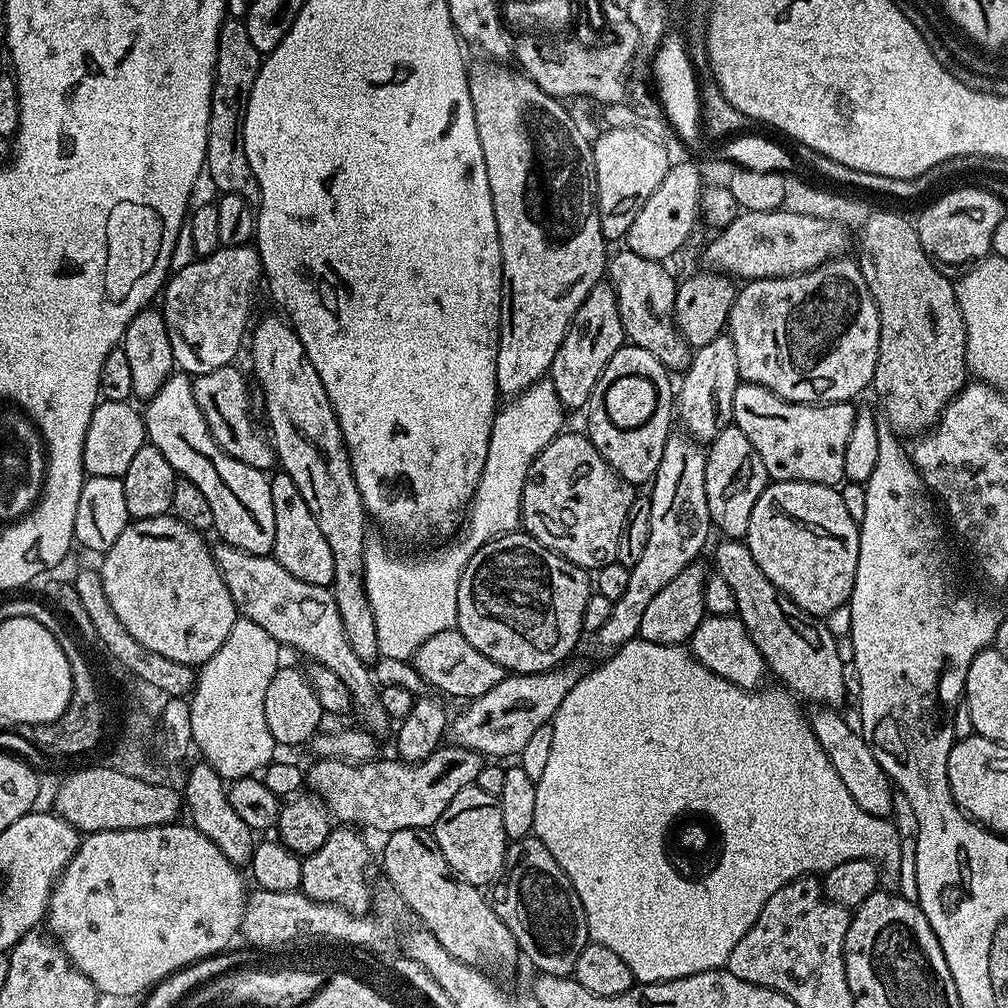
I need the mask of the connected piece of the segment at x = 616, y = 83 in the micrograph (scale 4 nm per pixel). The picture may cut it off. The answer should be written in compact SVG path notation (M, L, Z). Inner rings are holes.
M524 41L520 45L520 59L516 64L519 71L531 78L546 94L557 98L589 96L590 99L597 100L597 105L603 106L625 103L624 95L629 88L626 81L629 79L633 54L632 42L593 53L593 57L589 57L588 52L574 44L553 46L550 42Z

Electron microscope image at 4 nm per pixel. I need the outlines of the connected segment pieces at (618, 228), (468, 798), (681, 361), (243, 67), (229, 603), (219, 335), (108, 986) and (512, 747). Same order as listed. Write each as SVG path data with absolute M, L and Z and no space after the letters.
M608 128L592 145L592 171L596 207L600 213L600 225L605 241L623 241L627 237L638 210L646 206L646 198L662 186L670 167L668 152L661 141L650 138L638 130Z
M474 786L458 790L458 794L450 798L450 806L442 810L434 825L434 835L438 850L442 850L442 858L446 858L450 870L458 879L479 889L500 879L500 874L504 871L504 855L510 841L502 826L502 810L497 797Z
M621 250L621 252L614 253L613 256L611 253L606 264L606 280L616 291L618 314L622 318L625 337L642 350L650 350L650 354L654 354L654 358L658 358L658 362L662 362L665 368L684 370L692 360L693 349L688 347L687 341L676 328L676 285L678 280L677 277L672 277L664 267L665 265L661 261L642 258L642 254Z
M225 19L218 34L218 54L216 55L216 69L212 79L212 97L210 98L210 124L206 134L206 176L212 179L212 184L220 194L238 194L238 198L246 198L246 202L253 206L259 205L260 187L258 178L254 178L254 170L250 170L250 162L246 162L244 149L244 110L248 106L250 90L260 73L262 54L254 50L254 42L250 42L250 34L246 34L243 19Z
M171 514L132 520L126 530L122 530L118 542L103 553L101 560L104 561L98 565L106 598L110 606L114 606L114 614L118 614L118 622L126 626L128 633L138 638L146 650L193 666L202 665L218 654L218 646L226 642L226 634L230 634L238 618L234 598L230 598L230 590L226 590L220 567L212 556L212 548L204 539L201 533L193 532L190 526Z
M251 243L239 244L233 248L220 247L214 254L194 258L190 266L177 268L162 289L162 311L166 322L166 334L170 338L170 350L175 367L195 378L218 370L218 366L233 363L240 352L240 343L245 343L250 328L248 315L252 312L252 295L256 283L261 283L260 256Z
M177 822L175 824L163 824L162 826L154 826L153 828L139 828L138 830L110 830L109 832L90 832L81 839L78 850L74 854L74 858L70 858L70 862L64 868L63 874L57 879L56 883L52 885L52 897L48 900L48 911L46 913L46 924L49 924L51 935L59 941L60 947L63 948L68 959L71 960L72 965L77 968L82 974L86 974L86 978L90 978L90 982L94 982L97 993L108 996L136 996L139 992L141 994L147 993L160 983L165 977L172 973L192 965L197 960L206 959L208 956L214 956L216 953L223 953L229 947L228 944L232 940L232 935L237 935L240 932L240 923L244 917L244 905L246 903L246 891L244 892L244 880L246 884L246 876L244 876L239 867L230 862L230 858L226 858L226 854L222 854L222 850L218 850L218 846L214 846L214 842L210 842L210 838L206 838L206 834L202 834L197 828L193 828L191 823Z
M568 662L563 666L551 668L548 672L535 672L529 676L523 674L505 675L504 680L498 682L498 686L494 686L494 690L486 690L486 694L482 694L465 707L468 709L457 720L455 717L451 721L446 733L447 739L455 747L469 748L485 758L515 757L522 750L522 746L526 746L528 739L538 731L538 726L551 724L552 717L555 716L558 706L562 706L566 694L570 694L570 690L574 690L574 686L580 681L582 668L572 663Z

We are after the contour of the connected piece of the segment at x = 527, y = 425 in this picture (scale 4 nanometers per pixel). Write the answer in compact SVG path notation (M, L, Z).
M548 378L531 384L525 392L519 392L505 404L508 405L497 411L492 423L486 466L474 494L467 501L468 512L466 508L460 537L421 560L412 556L391 556L387 546L376 538L369 539L364 546L364 589L374 614L381 656L411 661L426 638L456 628L458 582L470 558L486 542L521 527L520 507L528 471L549 439L560 435L565 427L566 409Z

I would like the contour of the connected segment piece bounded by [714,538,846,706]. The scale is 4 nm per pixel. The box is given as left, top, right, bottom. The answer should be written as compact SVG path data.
M727 538L721 539L719 542L721 544L716 548L715 575L726 578L730 590L734 590L736 615L746 626L754 646L758 646L767 671L771 675L773 672L781 680L777 681L793 697L799 698L801 701L803 701L802 699L809 700L812 706L840 706L844 700L846 665L841 658L838 658L837 639L830 634L825 621L821 617L812 616L806 610L802 610L789 596L779 592L774 586L774 582L770 582L770 578L766 578L766 574L762 574L762 570L754 562L754 554L750 554L747 543Z

